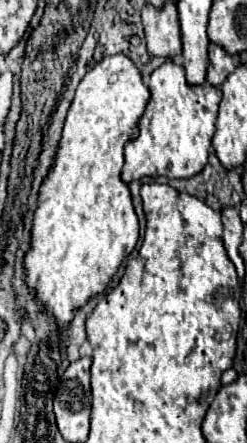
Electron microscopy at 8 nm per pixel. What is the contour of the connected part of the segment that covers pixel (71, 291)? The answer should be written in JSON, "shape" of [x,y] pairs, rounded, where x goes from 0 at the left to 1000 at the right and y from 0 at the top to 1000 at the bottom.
{"shape":[[[474,122],[417,131],[344,167],[271,248],[223,361],[158,424],[117,560],[93,578],[101,641],[134,659],[142,677],[158,677],[174,695],[215,709],[231,736],[279,736],[296,709],[344,691],[360,673],[433,655],[457,619],[498,596],[514,573],[538,569],[563,542],[563,497],[530,460],[522,424],[490,406],[490,379],[498,325],[506,316],[555,307],[555,275],[587,253],[603,217],[603,199],[579,190],[547,144],[514,126]]]}

